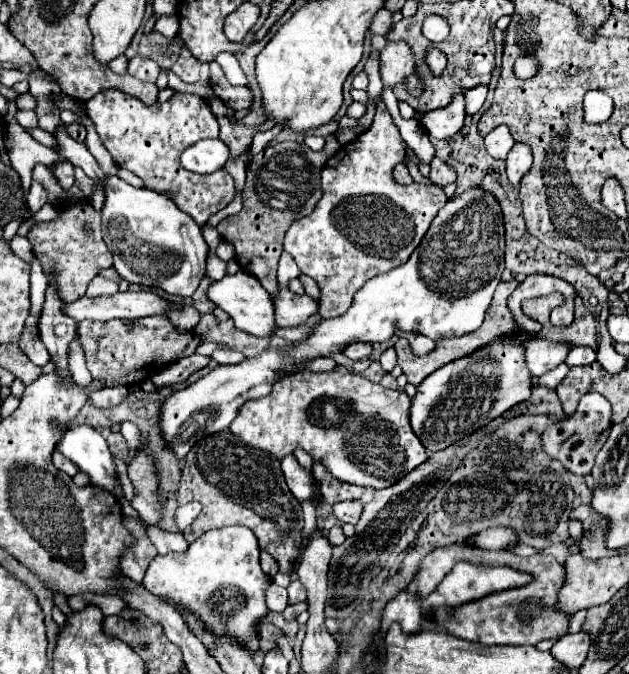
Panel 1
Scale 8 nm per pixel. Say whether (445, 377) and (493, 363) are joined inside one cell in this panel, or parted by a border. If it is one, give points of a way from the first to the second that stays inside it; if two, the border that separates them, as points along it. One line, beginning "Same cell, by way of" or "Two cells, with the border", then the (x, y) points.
Same cell, by way of (451, 369)

